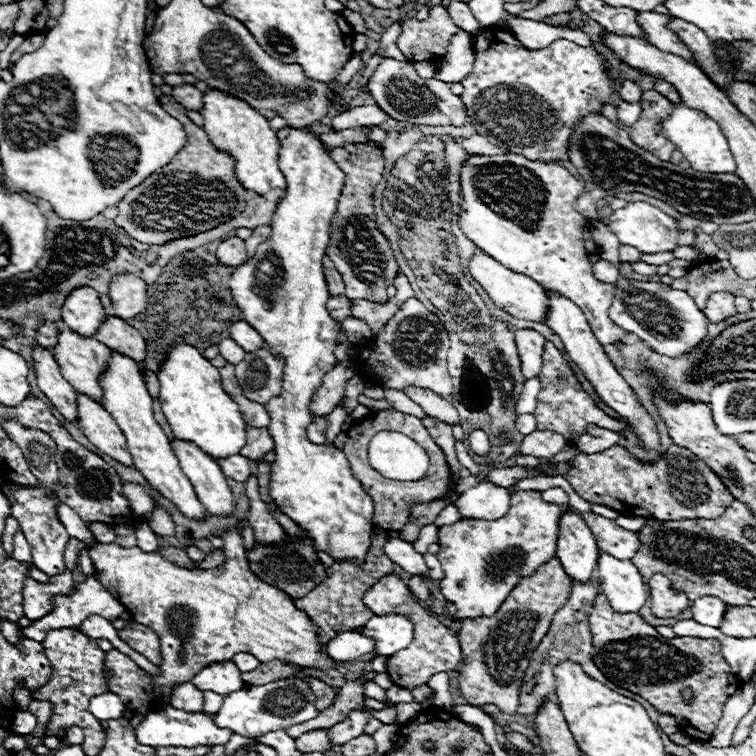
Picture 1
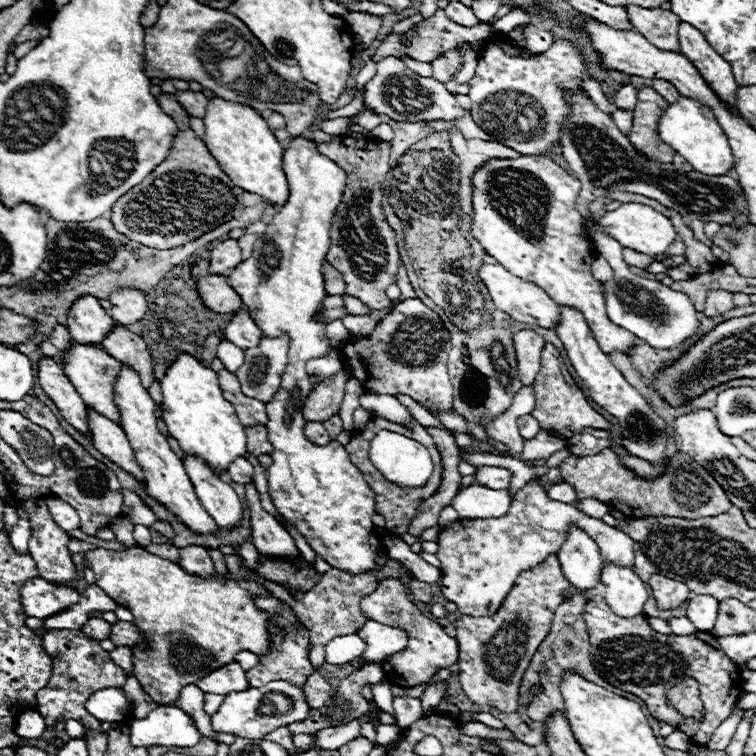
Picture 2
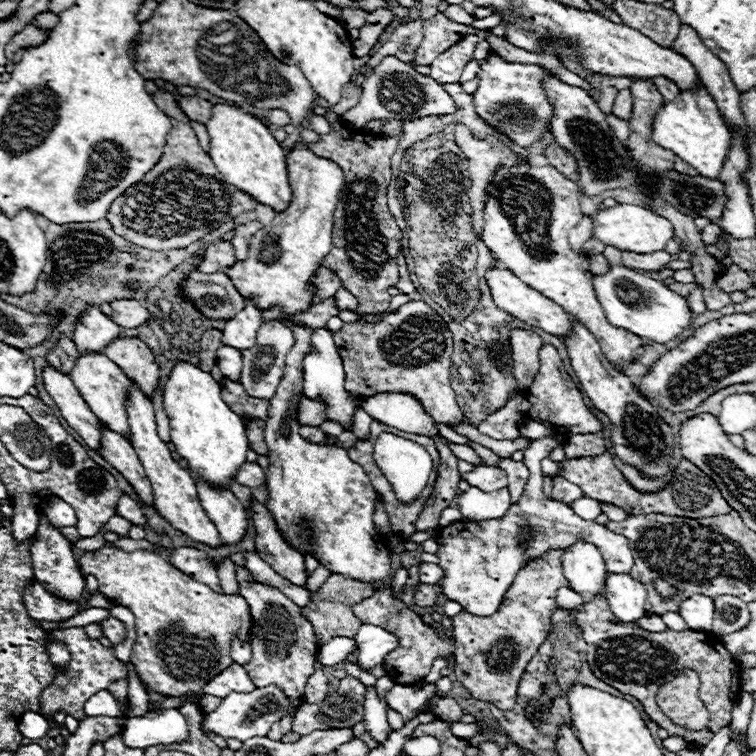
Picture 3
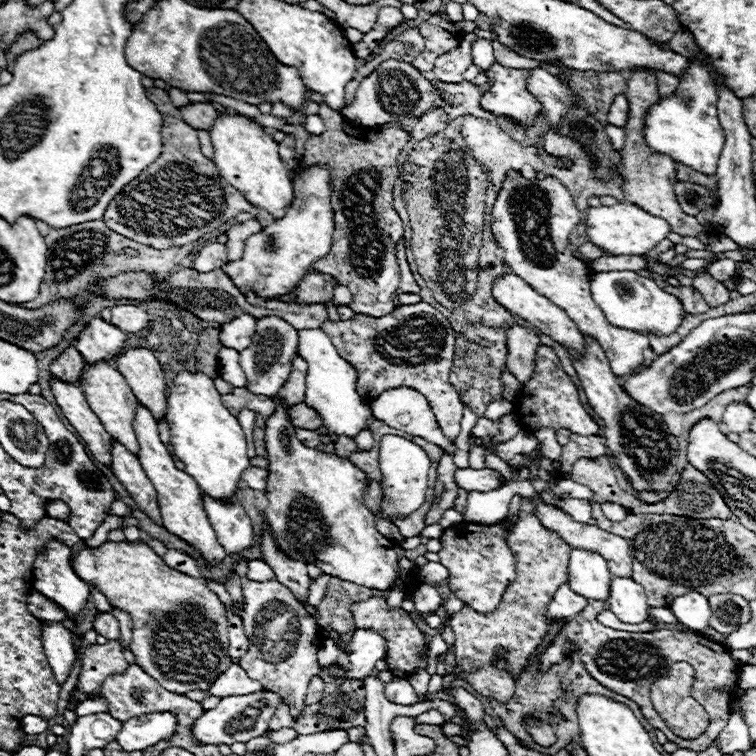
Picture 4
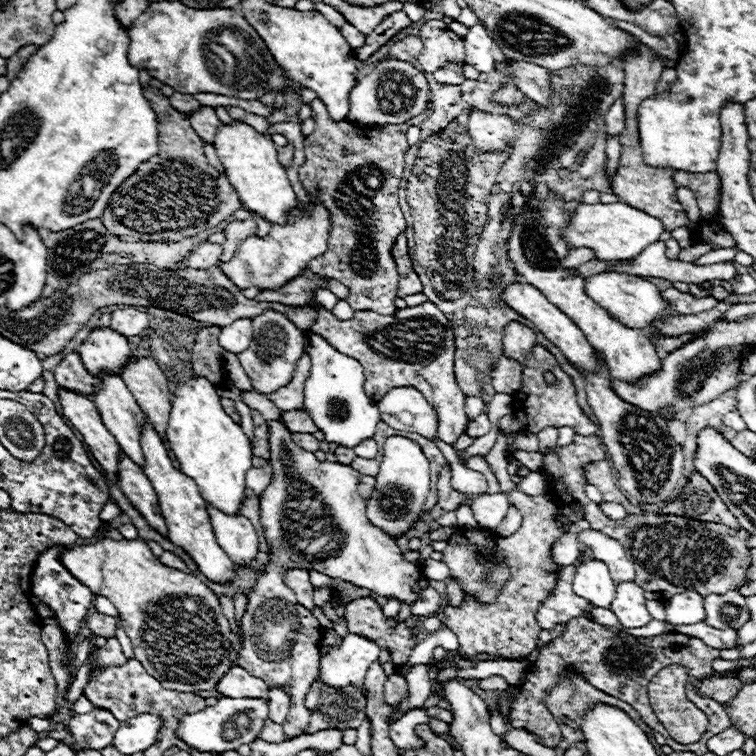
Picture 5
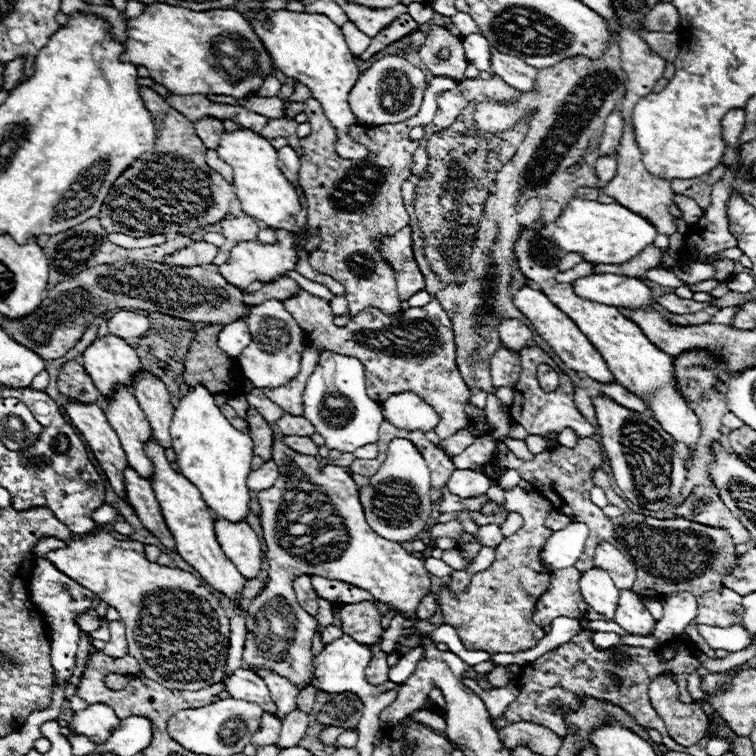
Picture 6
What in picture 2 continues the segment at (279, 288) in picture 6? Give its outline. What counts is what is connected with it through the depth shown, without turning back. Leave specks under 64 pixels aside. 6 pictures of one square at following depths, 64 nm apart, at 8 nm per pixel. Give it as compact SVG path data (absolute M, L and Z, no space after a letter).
M324 262L322 266L322 278L324 278L324 290L327 295L340 296L342 292L345 292L346 284L342 276L332 266L328 266L328 262Z

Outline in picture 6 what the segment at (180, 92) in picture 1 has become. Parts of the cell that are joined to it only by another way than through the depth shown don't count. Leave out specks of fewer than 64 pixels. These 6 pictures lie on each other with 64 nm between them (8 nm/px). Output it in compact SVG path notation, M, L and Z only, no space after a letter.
M202 118L196 122L196 130L200 134L200 140L208 150L218 150L220 146L220 136L224 134L224 126L216 118Z

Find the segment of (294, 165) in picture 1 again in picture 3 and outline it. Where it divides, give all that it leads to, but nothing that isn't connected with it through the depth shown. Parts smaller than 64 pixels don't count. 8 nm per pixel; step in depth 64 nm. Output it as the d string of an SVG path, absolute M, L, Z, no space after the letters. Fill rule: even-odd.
M296 144L286 156L288 178L292 186L292 202L284 214L276 214L270 226L256 232L248 246L248 258L228 266L226 274L244 298L250 298L262 310L280 306L286 314L306 310L312 302L312 276L320 260L332 250L334 206L338 202L342 170L324 158L312 154L306 144ZM290 320L284 322L288 322L296 334L296 346L292 346L288 354L284 382L280 382L280 390L270 400L268 408L270 414L264 438L270 458L266 470L270 500L266 502L266 508L284 540L302 554L310 552L332 574L342 574L350 580L368 584L384 584L392 570L392 552L386 546L386 540L374 530L374 488L368 474L348 458L346 450L336 445L308 444L298 434L300 424L296 420L296 402L302 394L296 394L296 390L302 392L302 360L310 350L308 334L312 334L312 328L296 326Z

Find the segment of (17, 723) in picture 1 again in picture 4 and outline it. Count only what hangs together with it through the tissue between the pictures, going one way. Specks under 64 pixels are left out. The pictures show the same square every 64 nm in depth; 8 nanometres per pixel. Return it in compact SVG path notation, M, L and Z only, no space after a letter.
M28 714L28 718L24 718L20 722L20 726L22 726L22 730L26 734L40 734L40 732L44 732L48 728L48 722L44 718L36 718L36 716Z

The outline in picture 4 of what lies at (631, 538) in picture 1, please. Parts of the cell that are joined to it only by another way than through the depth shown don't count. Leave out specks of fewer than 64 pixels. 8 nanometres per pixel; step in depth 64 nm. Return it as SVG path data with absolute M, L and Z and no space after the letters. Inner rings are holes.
M540 504L536 514L540 514L540 522L544 522L544 526L548 526L550 530L556 530L560 534L560 538L572 546L572 548L582 548L582 550L590 550L590 552L596 552L600 554L606 564L608 564L608 570L612 574L612 578L632 578L632 556L630 556L630 550L628 550L628 544L624 542L624 538L620 536L614 536L614 534L608 534L604 530L600 530L598 526L590 526L590 524L580 524L580 522L574 522L566 512L550 506L550 504ZM460 522L450 526L440 536L442 550L440 564L444 564L450 572L448 588L468 606L478 612L492 612L508 584L514 580L514 558L512 552L506 548L506 538L510 528L496 524L496 526L480 526L470 522Z

